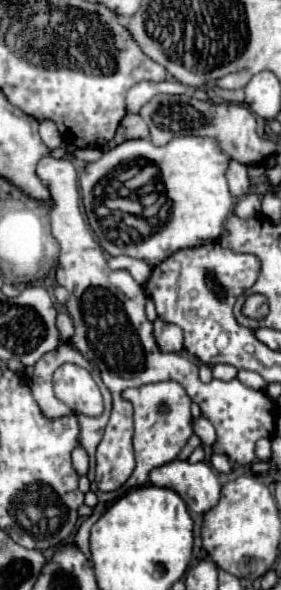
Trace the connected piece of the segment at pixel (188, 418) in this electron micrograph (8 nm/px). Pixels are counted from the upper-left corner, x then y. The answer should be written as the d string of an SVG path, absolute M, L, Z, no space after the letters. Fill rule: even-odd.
M156 382L156 384L146 384L140 388L130 388L126 392L122 392L124 400L130 400L136 408L134 412L134 454L136 454L136 470L132 472L132 476L128 478L128 482L110 494L100 494L98 490L94 490L102 502L114 502L116 498L120 498L122 494L126 494L132 488L144 486L148 482L148 474L150 470L164 466L166 462L172 462L178 458L180 450L186 446L188 438L192 436L192 414L190 414L190 398L184 392L184 388L178 382ZM160 404L168 406L168 414L162 414L158 410Z

